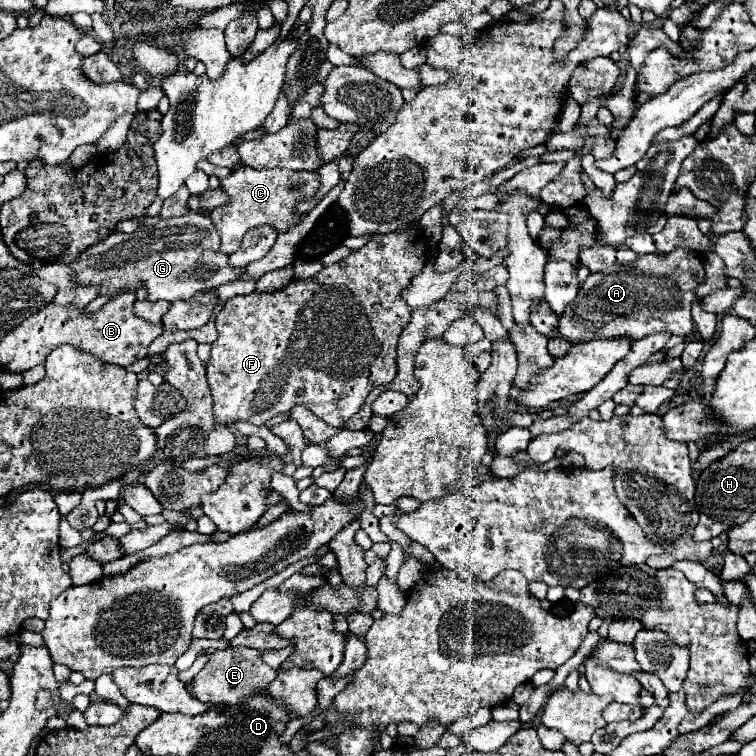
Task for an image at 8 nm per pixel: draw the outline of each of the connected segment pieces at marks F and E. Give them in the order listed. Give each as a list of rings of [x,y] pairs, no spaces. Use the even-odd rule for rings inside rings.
[[[414,226],[406,232],[392,232],[392,234],[378,234],[374,236],[374,240],[370,240],[366,246],[362,246],[360,250],[352,252],[348,258],[344,258],[338,264],[332,266],[324,266],[316,276],[306,278],[306,280],[292,280],[290,284],[286,284],[284,288],[276,290],[276,292],[254,292],[242,298],[232,298],[224,304],[224,308],[218,312],[216,316],[216,328],[218,328],[218,340],[212,344],[212,356],[210,356],[210,364],[206,368],[208,372],[208,384],[212,390],[212,398],[214,398],[214,416],[218,422],[232,426],[238,420],[248,420],[254,426],[262,426],[266,424],[270,418],[284,414],[288,410],[292,410],[294,406],[302,404],[306,406],[312,414],[316,414],[318,418],[322,418],[324,422],[328,422],[330,426],[340,428],[350,416],[354,416],[358,412],[358,408],[364,404],[364,400],[368,398],[368,394],[374,390],[374,386],[382,386],[394,380],[396,376],[396,342],[400,332],[406,328],[406,324],[410,322],[410,306],[402,304],[402,290],[406,290],[410,286],[410,280],[414,276],[418,276],[418,272],[422,272],[422,266],[426,264],[426,256],[428,256],[428,238],[424,236],[424,232]]]
[[[246,646],[238,648],[226,648],[226,650],[216,650],[210,654],[206,666],[194,676],[192,680],[192,694],[200,702],[210,702],[210,704],[238,704],[240,698],[256,692],[256,690],[266,690],[270,680],[276,678],[276,670],[270,668],[266,662],[262,662],[262,652]]]

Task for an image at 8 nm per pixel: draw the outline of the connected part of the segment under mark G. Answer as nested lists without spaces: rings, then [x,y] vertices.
[[[202,212],[160,220],[156,226],[140,226],[132,234],[112,232],[106,240],[82,252],[70,266],[82,284],[100,286],[100,294],[112,294],[120,288],[136,292],[138,282],[142,282],[152,302],[192,298],[198,292],[234,282],[246,272],[246,268],[230,268],[228,256],[220,252],[218,230],[210,216]]]

